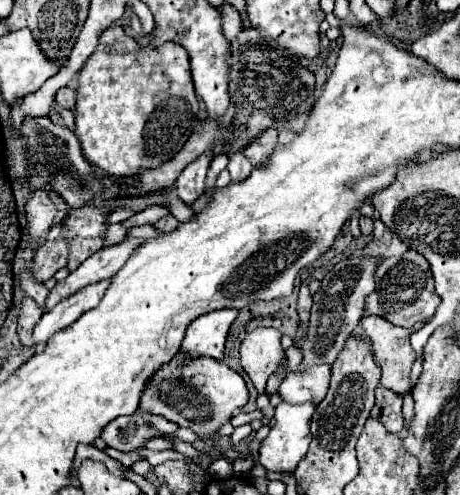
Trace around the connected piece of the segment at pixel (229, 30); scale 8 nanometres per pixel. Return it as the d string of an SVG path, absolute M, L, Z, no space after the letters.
M224 4L224 6L220 6L218 8L220 10L220 14L222 14L222 26L224 26L224 38L230 42L230 40L234 40L234 36L238 36L238 32L242 30L242 22L240 22L240 14L232 8L232 6L228 6L228 4Z

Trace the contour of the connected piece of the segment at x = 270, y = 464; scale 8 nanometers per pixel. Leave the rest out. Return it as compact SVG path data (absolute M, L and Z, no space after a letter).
M282 402L276 406L276 414L274 414L274 426L270 428L270 434L266 436L266 440L260 446L260 464L266 470L272 472L294 472L298 468L298 464L306 458L308 446L310 446L310 418L312 412L316 410L314 404L288 404Z

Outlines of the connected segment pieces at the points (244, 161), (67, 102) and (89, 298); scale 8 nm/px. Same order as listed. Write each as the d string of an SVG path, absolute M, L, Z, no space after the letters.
M232 154L230 156L230 162L228 162L228 172L230 172L230 176L232 176L232 182L244 182L246 180L246 176L250 176L250 172L252 172L252 164L250 164L250 160L244 156L244 154Z
M60 88L60 92L56 94L56 102L60 108L72 110L76 106L76 92L72 88Z
M110 278L108 280L100 280L96 284L88 284L84 288L80 288L78 292L74 292L72 296L68 296L66 300L62 300L60 304L56 304L52 308L52 312L48 310L40 324L34 328L34 342L46 342L50 340L58 330L70 326L72 322L78 320L80 314L96 308L104 296L104 292L110 286Z

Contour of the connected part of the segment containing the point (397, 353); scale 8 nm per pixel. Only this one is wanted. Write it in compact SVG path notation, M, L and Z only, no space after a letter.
M368 316L362 320L360 330L370 336L376 352L376 362L382 366L380 384L398 396L412 392L410 372L416 352L410 346L410 330L390 324L384 318Z

